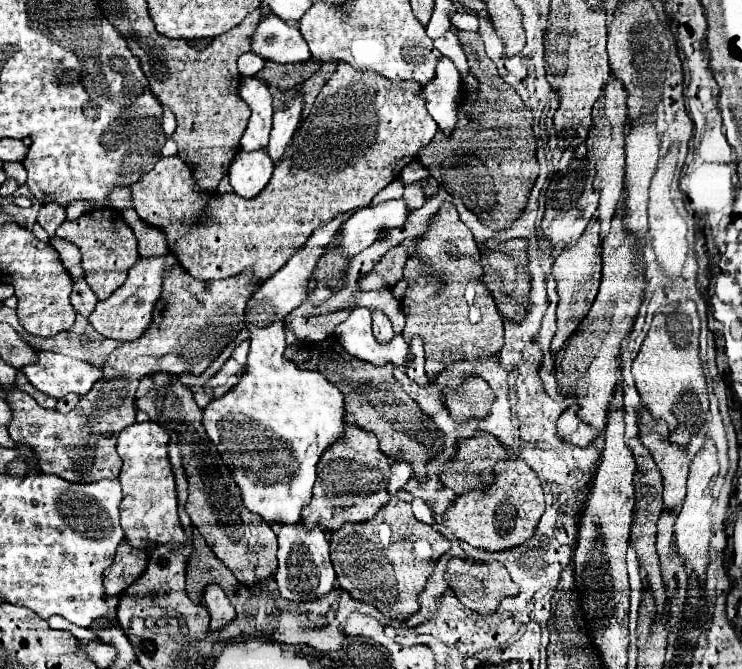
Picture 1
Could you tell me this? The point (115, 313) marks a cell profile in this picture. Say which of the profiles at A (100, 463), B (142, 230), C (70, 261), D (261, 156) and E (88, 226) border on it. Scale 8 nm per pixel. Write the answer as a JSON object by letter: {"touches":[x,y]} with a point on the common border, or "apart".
{"A":{"touches":[154,306]},"B":{"touches":[153,255]},"C":"apart","D":{"touches":[176,258]},"E":{"touches":[123,282]}}

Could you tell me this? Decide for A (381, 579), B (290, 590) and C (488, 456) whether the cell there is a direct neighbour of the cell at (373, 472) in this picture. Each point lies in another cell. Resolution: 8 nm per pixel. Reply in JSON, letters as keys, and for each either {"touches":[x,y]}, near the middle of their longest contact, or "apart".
{"A":{"touches":[362,521]},"B":{"touches":[314,524]},"C":"apart"}

